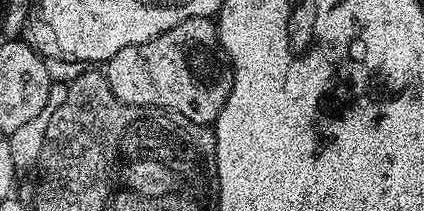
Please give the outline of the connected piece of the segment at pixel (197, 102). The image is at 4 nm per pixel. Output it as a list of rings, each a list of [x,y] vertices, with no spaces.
[[[191,17],[146,43],[122,47],[118,55],[106,62],[106,76],[110,91],[114,91],[114,95],[122,103],[171,111],[194,123],[207,126],[215,122],[232,90],[232,70],[224,50],[220,47],[220,33],[216,30],[216,21],[210,17]]]

